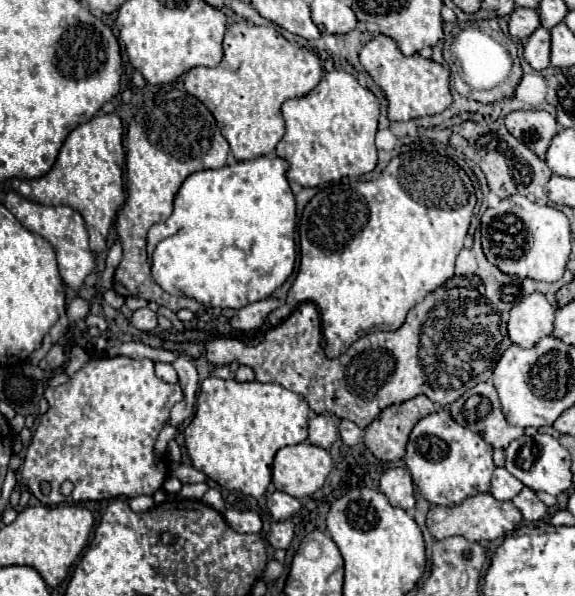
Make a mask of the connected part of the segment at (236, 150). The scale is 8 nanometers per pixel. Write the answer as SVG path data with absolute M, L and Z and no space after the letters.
M237 20L235 24L227 28L223 50L225 50L225 56L217 68L197 66L185 74L183 78L185 90L191 96L199 98L211 110L211 114L219 122L223 136L227 138L231 146L231 154L237 160L253 160L259 156L273 154L277 142L285 134L281 104L287 98L299 98L299 96L309 94L319 84L321 74L323 74L319 56L307 48L301 48L295 42L285 40L273 26L255 26L255 24L249 24L247 20Z

